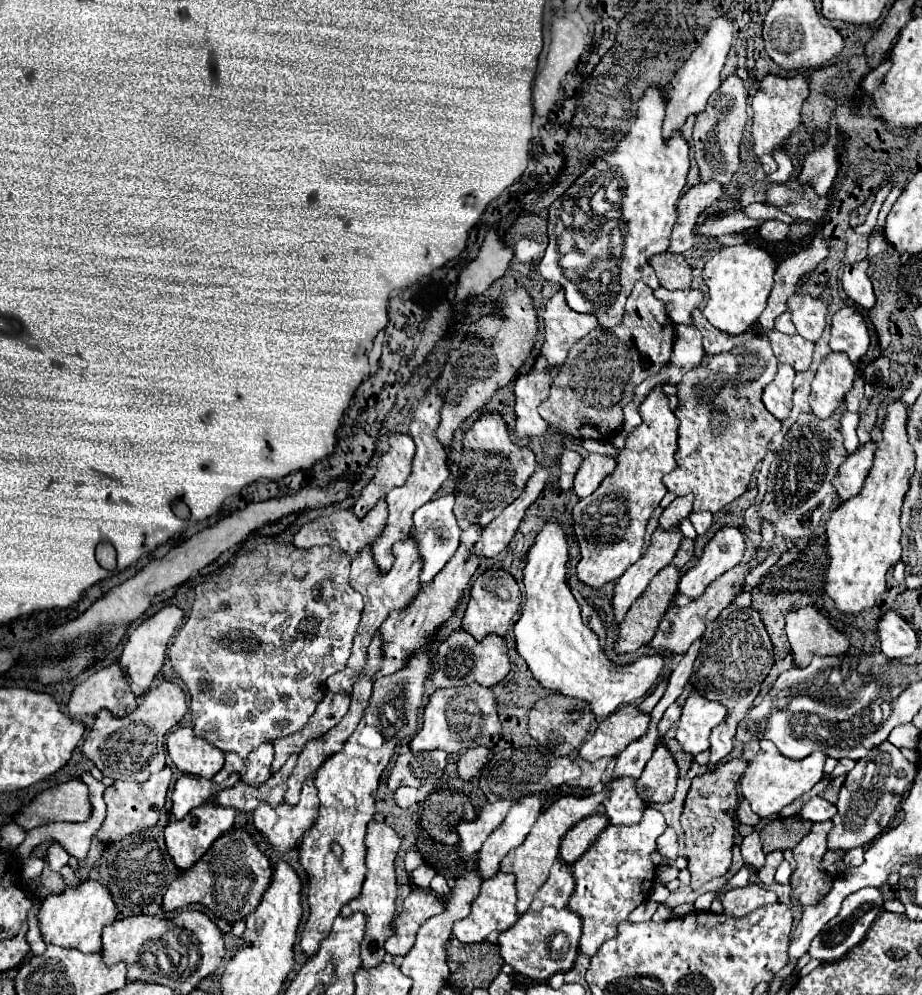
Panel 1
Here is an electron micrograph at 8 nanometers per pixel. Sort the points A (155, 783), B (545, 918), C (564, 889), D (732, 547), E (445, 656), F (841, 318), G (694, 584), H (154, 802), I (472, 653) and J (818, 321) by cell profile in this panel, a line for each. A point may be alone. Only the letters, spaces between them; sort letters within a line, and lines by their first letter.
A H
B
C
D G
E I
F
J

